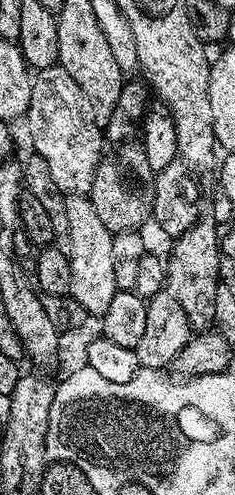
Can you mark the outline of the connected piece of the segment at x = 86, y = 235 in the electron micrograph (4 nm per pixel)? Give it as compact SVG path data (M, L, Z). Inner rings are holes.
M70 195L65 200L67 223L70 226L70 238L67 241L67 253L71 268L71 295L79 301L83 310L93 318L101 318L111 306L111 298L115 298L118 289L115 282L112 242L114 233L107 231L99 216L95 214L95 206L88 195Z

